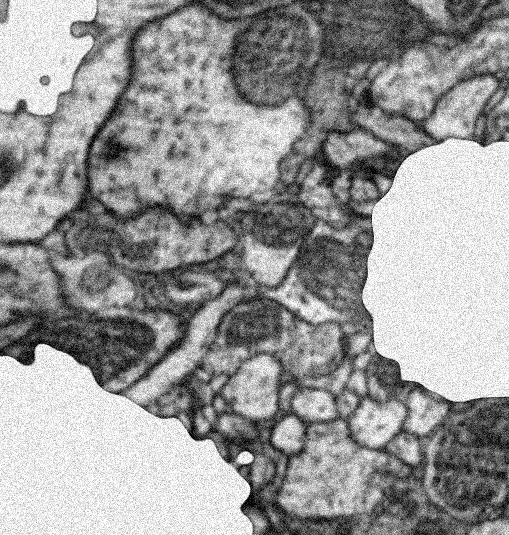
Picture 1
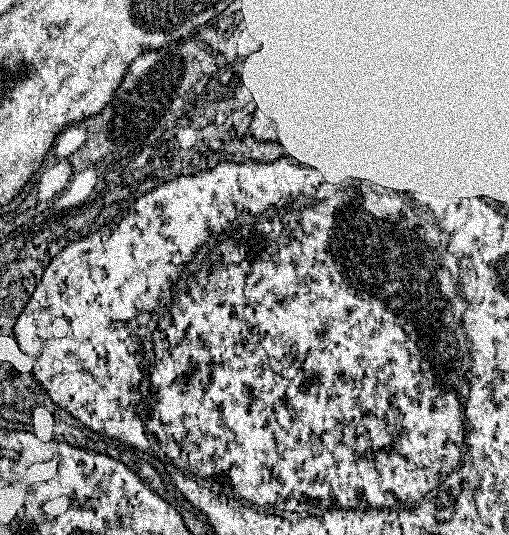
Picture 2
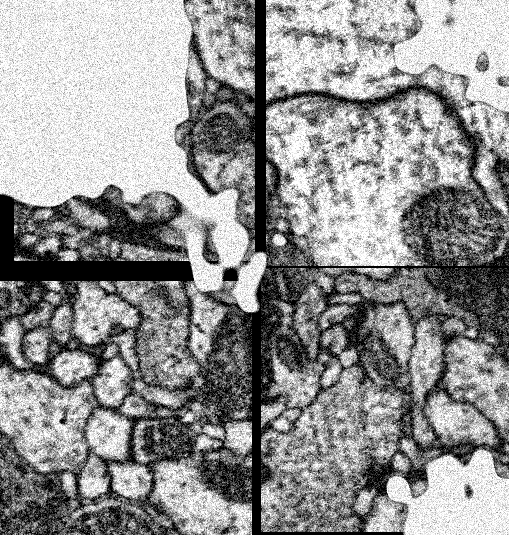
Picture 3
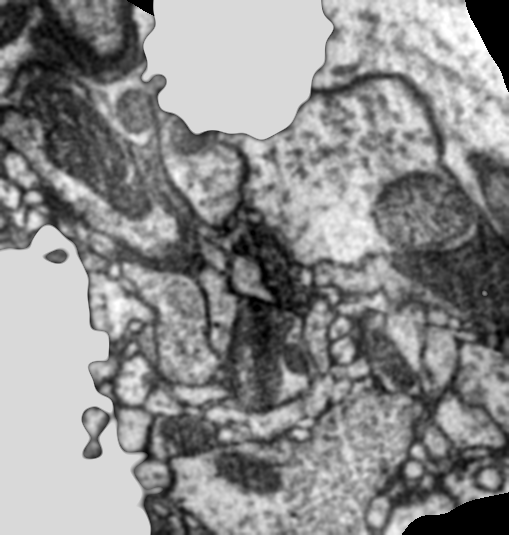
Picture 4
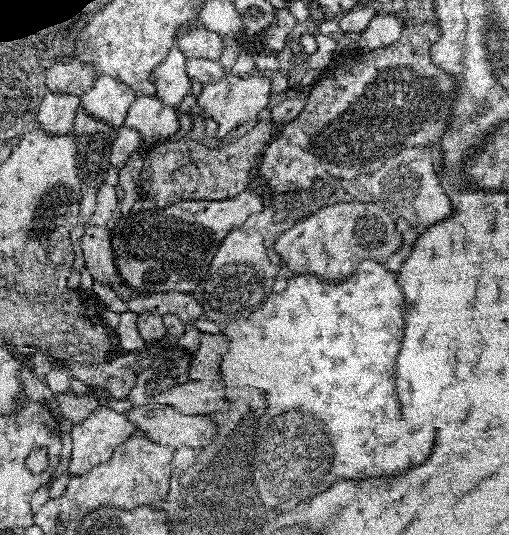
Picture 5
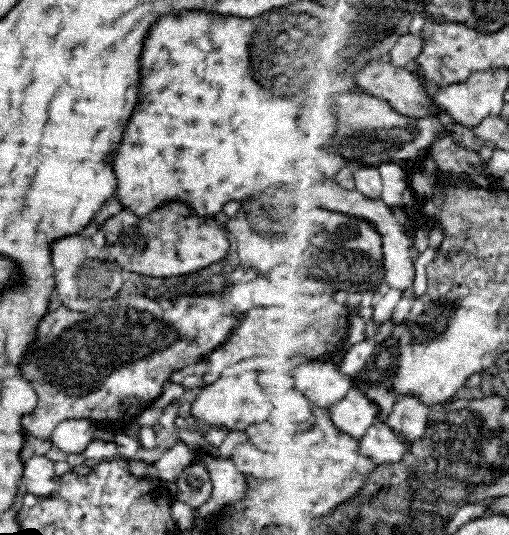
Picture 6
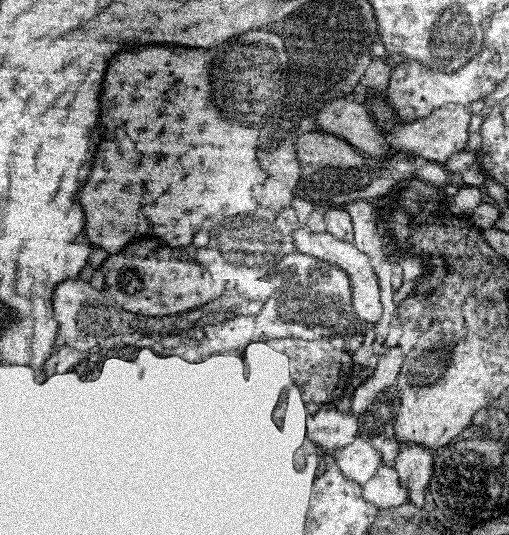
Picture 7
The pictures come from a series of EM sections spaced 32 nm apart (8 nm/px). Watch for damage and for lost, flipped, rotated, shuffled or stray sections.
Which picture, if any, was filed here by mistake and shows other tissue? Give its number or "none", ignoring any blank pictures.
2

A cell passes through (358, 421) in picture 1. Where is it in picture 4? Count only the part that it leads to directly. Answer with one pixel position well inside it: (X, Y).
(129, 429)

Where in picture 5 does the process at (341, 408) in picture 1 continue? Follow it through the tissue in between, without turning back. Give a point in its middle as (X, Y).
(128, 140)

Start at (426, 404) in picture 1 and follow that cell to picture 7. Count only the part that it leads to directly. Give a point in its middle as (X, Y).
(414, 466)

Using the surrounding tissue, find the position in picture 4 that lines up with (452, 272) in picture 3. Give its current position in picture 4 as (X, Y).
(433, 262)

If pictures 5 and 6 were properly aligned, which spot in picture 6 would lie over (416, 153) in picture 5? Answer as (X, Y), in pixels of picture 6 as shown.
(70, 307)

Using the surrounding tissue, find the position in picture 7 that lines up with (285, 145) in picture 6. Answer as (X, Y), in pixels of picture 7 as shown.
(252, 173)

